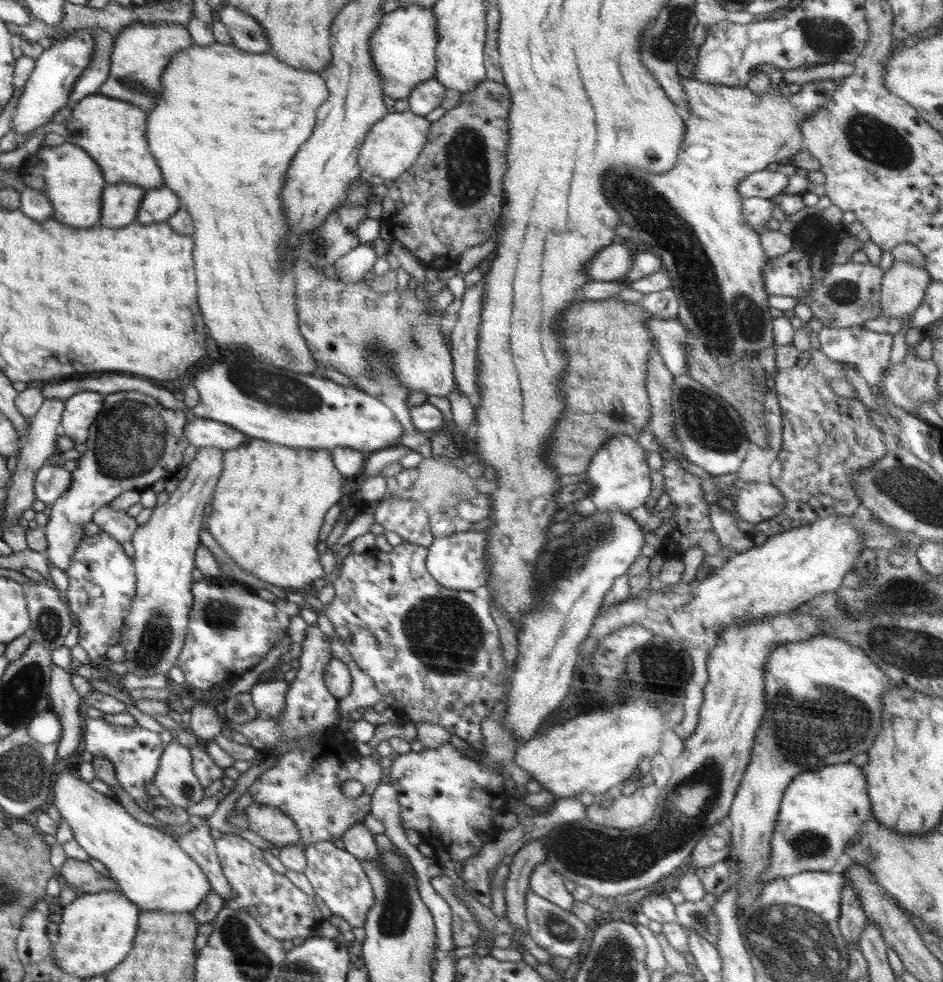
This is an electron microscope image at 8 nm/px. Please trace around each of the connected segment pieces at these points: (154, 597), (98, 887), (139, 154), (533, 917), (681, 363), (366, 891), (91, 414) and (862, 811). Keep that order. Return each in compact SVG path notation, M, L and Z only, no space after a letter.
M216 446L199 447L194 459L188 464L186 476L179 479L178 489L169 493L168 501L164 505L154 507L150 519L140 525L132 537L137 594L134 594L134 601L130 606L131 614L127 616L126 626L121 628L119 642L126 650L126 657L122 663L128 667L128 675L149 677L162 673L167 678L170 668L176 664L181 654L188 635L187 625L190 623L189 615L194 602L192 570L195 568L195 550L201 544L199 534L202 528L202 516L204 509L212 500L222 468L224 468L224 450Z
M66 857L60 870L62 870L59 875L61 881L74 885L88 894L120 889L114 879L106 878L100 872L96 872L88 861Z
M96 92L79 100L68 120L57 124L50 121L46 126L46 132L54 132L63 136L69 144L88 150L92 158L100 164L106 182L112 185L128 182L148 190L156 189L164 186L164 180L158 164L147 148L144 130L146 117L146 112L141 107Z
M532 891L526 892L525 902L530 938L551 955L564 956L570 960L575 958L580 952L582 940L589 929L587 924L574 916L568 909L564 909Z
M650 317L646 321L646 328L652 332L657 341L656 349L668 370L674 375L688 374L686 364L686 335L688 331L677 318L657 319Z
M333 841L314 842L305 849L307 865L303 873L312 885L316 897L320 897L333 915L342 917L351 927L364 927L366 913L374 902L370 880L360 861L346 849L337 848Z
M84 390L65 400L65 413L61 419L60 432L72 443L87 441L90 425L102 410L104 395Z
M850 762L826 765L820 770L806 771L794 777L782 795L774 823L768 859L770 865L756 877L760 886L800 872L837 870L844 859L844 847L870 817L871 802L867 790L862 768Z

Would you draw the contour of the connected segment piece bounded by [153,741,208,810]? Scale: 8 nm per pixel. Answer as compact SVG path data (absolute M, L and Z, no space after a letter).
M170 741L162 752L153 784L162 798L184 810L190 804L198 804L208 793L192 770L189 748L174 741Z

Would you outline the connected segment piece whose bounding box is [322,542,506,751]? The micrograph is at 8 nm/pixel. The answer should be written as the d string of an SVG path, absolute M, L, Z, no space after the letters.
M403 542L392 547L390 552L383 552L375 547L370 547L360 554L350 553L343 560L340 577L333 582L334 598L332 598L330 603L322 605L322 612L332 623L334 632L340 638L344 649L350 654L354 663L373 679L378 692L383 696L392 694L396 702L401 705L401 708L396 706L394 709L398 709L402 713L403 722L416 724L420 723L420 721L426 721L432 724L439 724L446 728L451 735L456 734L462 740L470 743L474 749L481 751L486 740L482 736L480 722L486 719L486 715L494 709L494 705L504 696L503 683L505 679L503 672L506 670L506 663L501 658L499 631L491 618L488 599L478 597L473 591L446 588L432 578L432 575L428 573L426 568L427 552L428 548L424 546Z

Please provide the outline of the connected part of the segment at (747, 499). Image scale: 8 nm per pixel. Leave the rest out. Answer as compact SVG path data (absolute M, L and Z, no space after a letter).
M744 483L735 492L734 512L739 520L750 524L771 519L786 505L782 492L772 484Z

